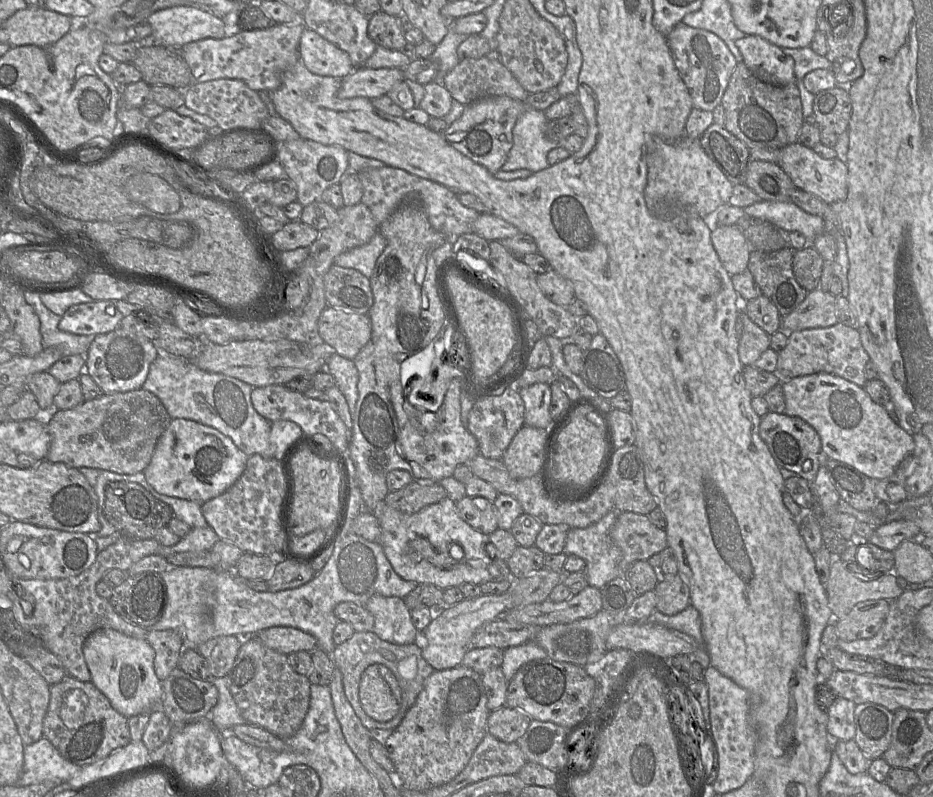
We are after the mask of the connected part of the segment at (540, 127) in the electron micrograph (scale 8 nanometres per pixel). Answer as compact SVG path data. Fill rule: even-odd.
M528 106L513 128L513 146L501 170L527 169L536 173L550 166L548 153L561 142L546 137L548 122L543 111Z

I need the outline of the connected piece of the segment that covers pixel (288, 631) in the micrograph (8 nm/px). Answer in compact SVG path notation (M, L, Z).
M277 626L255 635L266 647L284 655L293 652L312 652L317 648L315 637L298 628Z

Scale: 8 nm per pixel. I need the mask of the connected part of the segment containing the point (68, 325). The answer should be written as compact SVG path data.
M94 300L69 307L61 317L58 327L64 332L96 336L118 328L122 318L115 301Z

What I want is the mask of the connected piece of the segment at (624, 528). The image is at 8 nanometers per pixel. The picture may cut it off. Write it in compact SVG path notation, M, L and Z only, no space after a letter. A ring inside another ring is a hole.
M621 512L610 529L610 537L623 554L625 571L637 561L647 561L668 547L664 529L656 527L647 515Z

